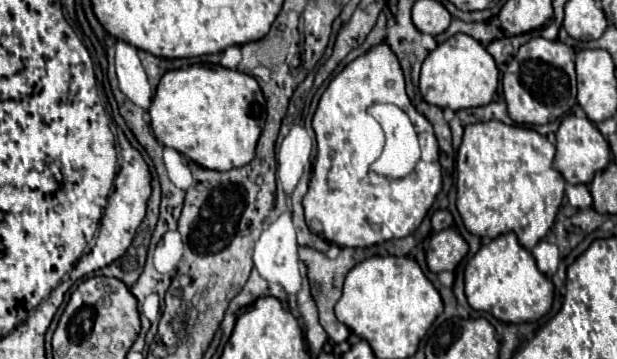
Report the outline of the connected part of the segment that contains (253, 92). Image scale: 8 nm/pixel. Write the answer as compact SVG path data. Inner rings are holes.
M196 64L186 70L170 70L162 76L150 114L154 136L186 158L210 170L232 170L254 158L258 136L264 128L266 100L256 78L218 64Z

